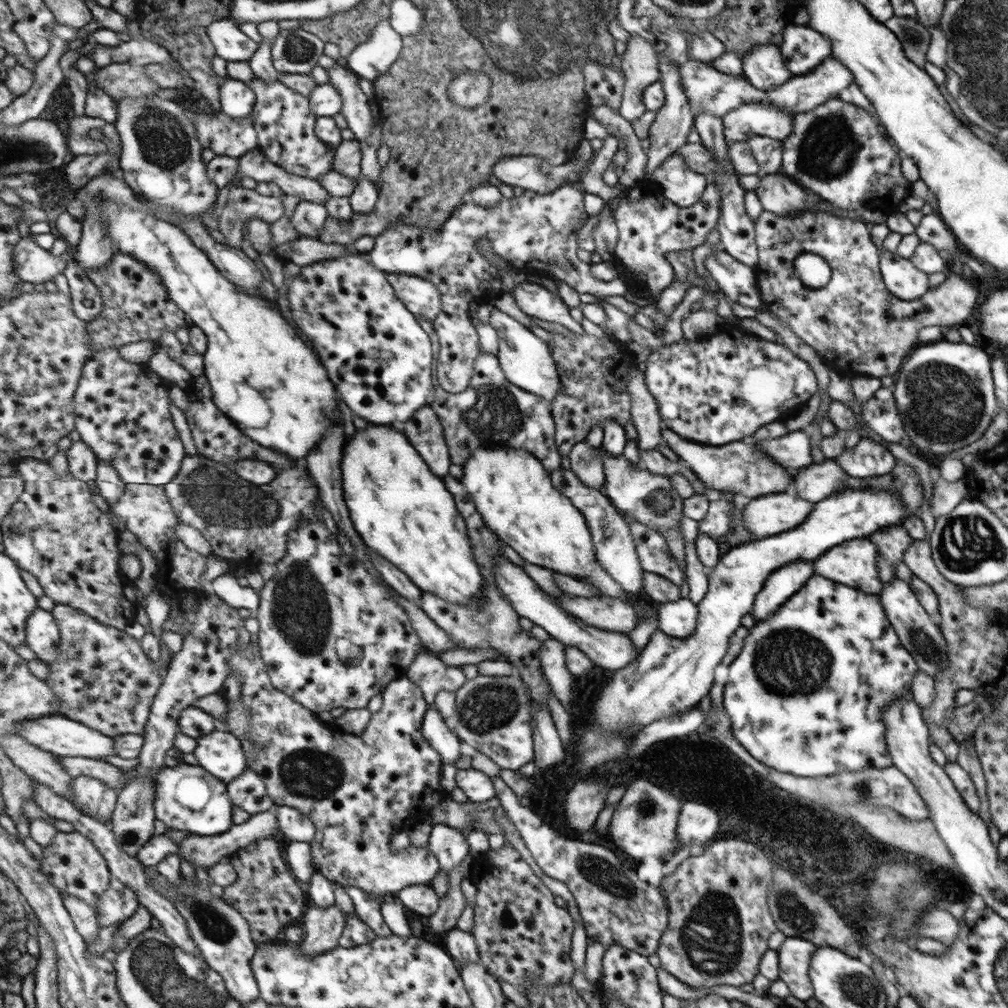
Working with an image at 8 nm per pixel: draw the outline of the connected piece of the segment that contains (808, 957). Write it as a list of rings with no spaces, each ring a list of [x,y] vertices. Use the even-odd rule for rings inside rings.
[[[787,937],[777,950],[779,978],[787,985],[790,994],[803,1002],[814,998],[809,969],[817,948],[808,940]]]

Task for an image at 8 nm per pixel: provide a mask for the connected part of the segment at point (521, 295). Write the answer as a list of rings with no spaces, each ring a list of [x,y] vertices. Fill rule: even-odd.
[[[526,281],[516,284],[511,294],[520,310],[527,315],[562,324],[568,330],[580,335],[586,334],[580,323],[570,316],[569,306],[550,289]]]

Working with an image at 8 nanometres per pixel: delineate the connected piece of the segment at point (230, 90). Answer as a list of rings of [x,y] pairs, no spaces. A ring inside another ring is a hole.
[[[228,78],[222,85],[223,112],[233,118],[250,117],[258,104],[257,92],[250,83]]]

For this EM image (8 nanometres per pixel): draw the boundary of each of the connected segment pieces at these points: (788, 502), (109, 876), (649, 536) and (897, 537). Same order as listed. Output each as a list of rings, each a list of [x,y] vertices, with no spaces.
[[[792,491],[747,499],[745,526],[753,536],[752,541],[764,540],[801,527],[815,507],[813,501],[798,497]]]
[[[59,830],[53,838],[51,846],[43,847],[44,871],[48,873],[50,880],[60,889],[64,896],[78,896],[86,903],[94,906],[98,916],[100,916],[100,903],[102,895],[106,894],[113,882],[113,870],[110,868],[109,860],[105,853],[98,848],[86,833],[75,831]]]
[[[630,522],[633,537],[636,538],[637,552],[645,572],[663,576],[679,587],[685,582],[684,571],[674,559],[666,540],[644,524]]]
[[[903,527],[888,528],[874,533],[867,539],[878,547],[880,558],[877,559],[877,564],[880,566],[881,579],[890,582],[897,578],[896,564],[903,562],[904,552],[915,540],[911,539]]]

